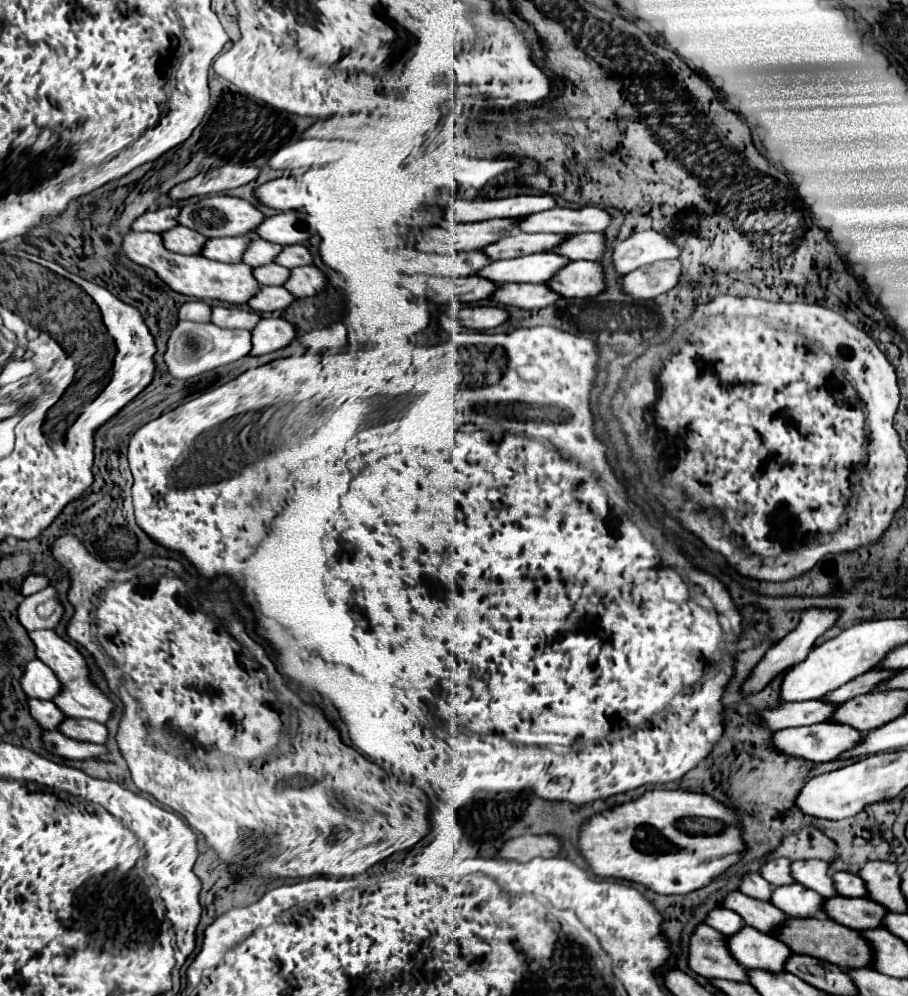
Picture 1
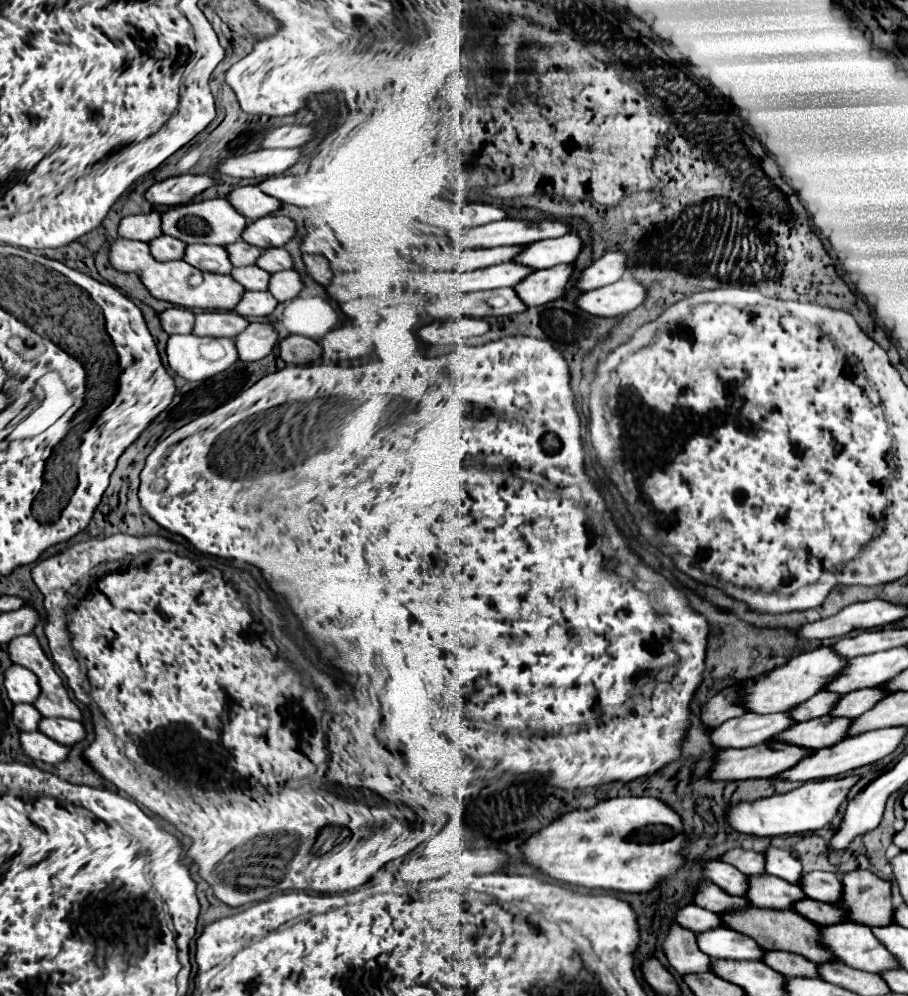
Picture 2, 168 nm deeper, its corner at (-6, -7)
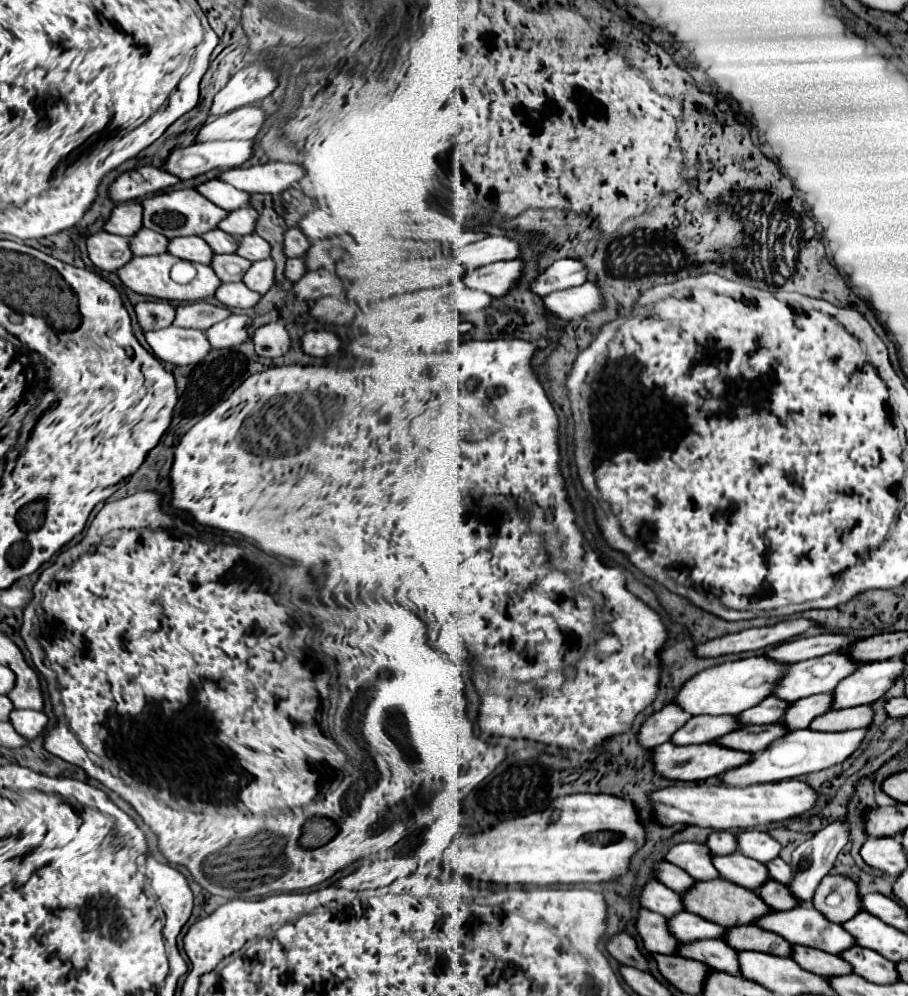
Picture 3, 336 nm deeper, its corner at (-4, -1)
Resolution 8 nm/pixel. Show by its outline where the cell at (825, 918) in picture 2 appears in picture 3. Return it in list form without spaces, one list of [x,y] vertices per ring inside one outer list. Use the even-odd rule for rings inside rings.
[[[776,880],[768,882],[768,886],[764,886],[764,890],[760,890],[758,894],[774,910],[792,910],[792,908],[800,906],[800,900],[792,894],[792,890],[788,886],[784,886],[784,884],[776,882]]]

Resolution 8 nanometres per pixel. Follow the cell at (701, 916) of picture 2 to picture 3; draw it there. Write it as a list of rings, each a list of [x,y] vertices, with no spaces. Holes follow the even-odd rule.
[[[656,880],[648,882],[648,886],[644,886],[644,890],[640,894],[640,904],[666,918],[674,918],[676,914],[686,910],[682,896]]]

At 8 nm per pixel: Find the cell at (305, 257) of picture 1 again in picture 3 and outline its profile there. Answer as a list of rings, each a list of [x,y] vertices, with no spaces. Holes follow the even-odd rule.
[[[258,234],[244,236],[244,238],[240,240],[238,254],[240,254],[242,258],[248,258],[250,262],[258,262],[258,260],[270,258],[270,244],[268,244],[262,236],[258,236]]]

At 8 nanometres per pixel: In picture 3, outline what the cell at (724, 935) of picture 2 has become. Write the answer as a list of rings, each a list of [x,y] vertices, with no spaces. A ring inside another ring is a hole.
[[[684,912],[684,914],[678,914],[676,918],[670,918],[668,926],[670,926],[670,932],[682,944],[690,944],[696,940],[714,940],[714,938],[722,940],[728,932],[724,926],[708,922],[692,912]]]

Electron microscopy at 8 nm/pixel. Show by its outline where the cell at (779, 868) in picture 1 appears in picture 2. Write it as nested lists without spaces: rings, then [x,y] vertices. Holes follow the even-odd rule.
[[[734,848],[722,854],[720,860],[736,866],[738,870],[742,870],[742,874],[762,874],[764,872],[764,856],[754,850]]]

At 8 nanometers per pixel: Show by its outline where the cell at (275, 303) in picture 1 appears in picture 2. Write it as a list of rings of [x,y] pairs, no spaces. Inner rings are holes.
[[[244,292],[240,304],[234,308],[240,316],[268,316],[276,308],[278,300],[270,292]]]

